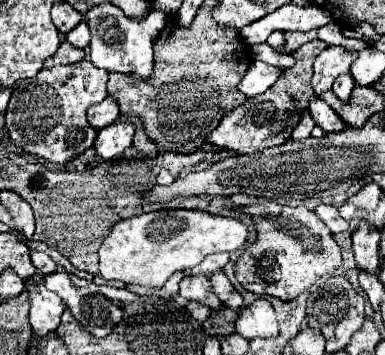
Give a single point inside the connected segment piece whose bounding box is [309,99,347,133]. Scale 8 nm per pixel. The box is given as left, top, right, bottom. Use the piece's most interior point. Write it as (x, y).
(323, 115)

